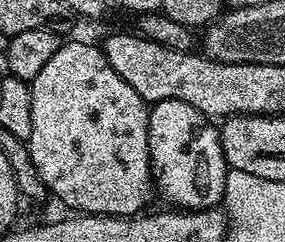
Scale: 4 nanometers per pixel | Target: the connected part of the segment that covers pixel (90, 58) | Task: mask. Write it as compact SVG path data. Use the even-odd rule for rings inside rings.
M67 40L56 51L56 55L52 55L52 59L48 59L48 64L41 69L40 75L36 75L34 81L29 82L29 86L32 91L32 135L28 144L32 163L36 163L36 171L40 171L40 179L46 185L47 190L53 196L55 193L70 208L70 211L77 211L82 215L109 215L130 219L141 214L145 210L142 208L150 201L150 185L152 186L148 105L140 95L136 95L136 91L132 91L132 87L128 87L128 83L124 83L124 79L120 79L120 75L116 75L116 71L112 71L112 67L101 48L97 44L89 45L86 41Z

